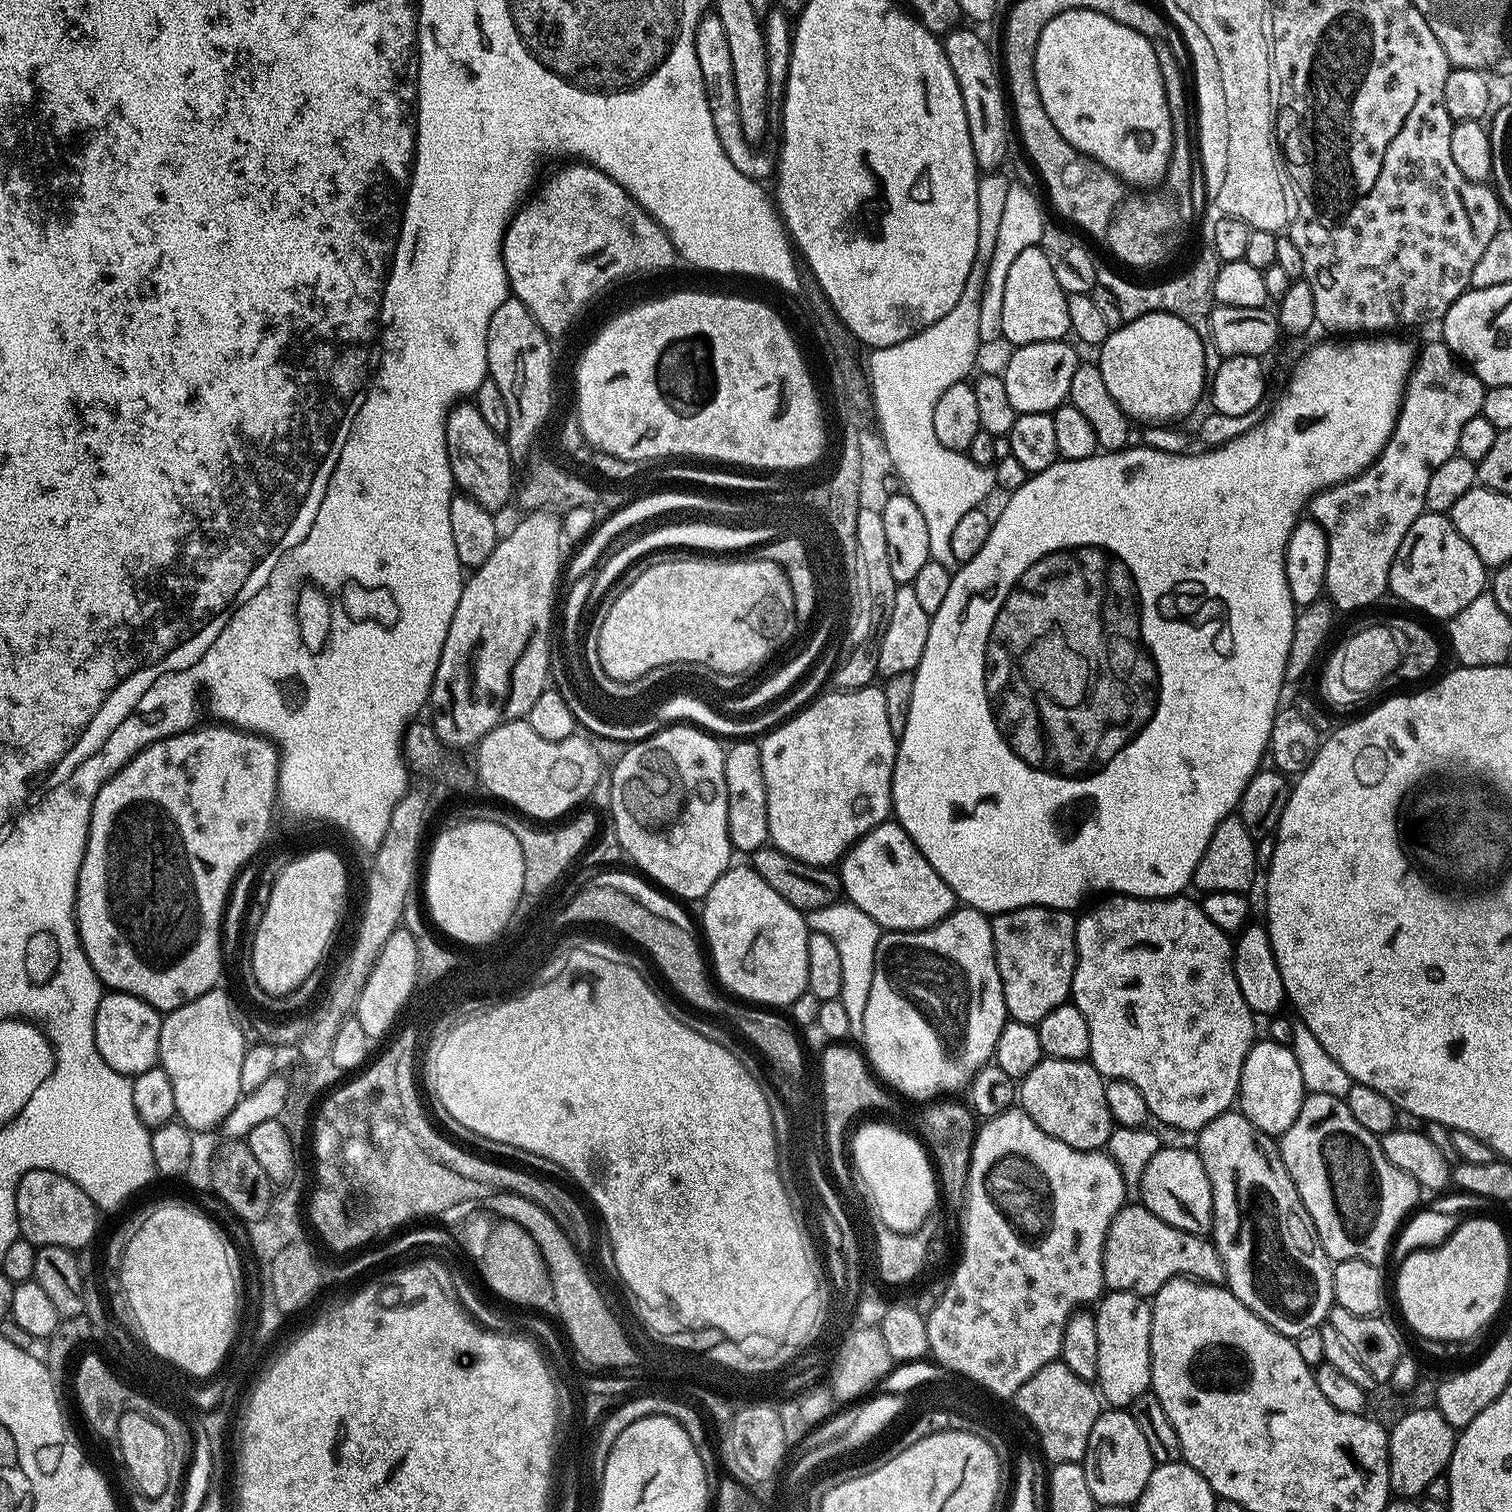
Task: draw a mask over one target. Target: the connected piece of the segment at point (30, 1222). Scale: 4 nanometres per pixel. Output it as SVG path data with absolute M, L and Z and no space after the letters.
M35 1168L22 1174L16 1187L16 1223L20 1225L20 1236L37 1246L62 1246L81 1250L96 1236L96 1216L98 1217L96 1203L61 1172Z

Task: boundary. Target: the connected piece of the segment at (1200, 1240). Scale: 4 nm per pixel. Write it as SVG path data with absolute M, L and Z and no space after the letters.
M1143 1203L1131 1204L1121 1208L1112 1219L1108 1236L1104 1240L1104 1282L1109 1289L1127 1292L1140 1286L1136 1284L1142 1283L1147 1276L1157 1276L1160 1282L1177 1278L1202 1278L1205 1284L1220 1286L1225 1283L1224 1263L1220 1261L1218 1250L1211 1239L1195 1236L1193 1232L1184 1232L1162 1222L1162 1218L1155 1216Z

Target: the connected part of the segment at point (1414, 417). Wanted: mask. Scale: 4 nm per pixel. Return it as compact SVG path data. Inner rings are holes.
M1437 342L1426 345L1407 373L1395 424L1375 459L1363 472L1317 491L1311 497L1311 515L1324 531L1328 544L1324 592L1333 609L1352 612L1355 608L1374 603L1383 592L1389 591L1388 575L1392 559L1396 557L1406 530L1410 530L1425 507L1424 495L1429 495L1433 471L1457 455L1462 426L1470 418L1483 413L1485 391L1486 385L1453 356L1447 344Z

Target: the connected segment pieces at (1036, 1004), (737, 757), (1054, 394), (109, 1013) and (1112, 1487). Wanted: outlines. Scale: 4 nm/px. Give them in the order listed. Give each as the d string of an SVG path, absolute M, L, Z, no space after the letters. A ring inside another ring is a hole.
M1015 908L1012 912L997 912L991 917L992 941L1002 994L1009 1017L1033 1026L1040 1023L1050 1010L1065 1003L1072 995L1072 975L1076 969L1076 921L1071 911L1062 908Z
M740 738L724 754L724 773L728 790L728 833L737 853L751 854L769 843L768 791L764 788L764 774L760 761L759 743Z
M1047 340L1033 344L1021 344L1011 349L1012 357L1004 364L1002 391L1010 402L1013 413L1047 412L1060 407L1068 399L1070 378L1078 363L1074 349L1064 340Z
M105 991L98 1002L94 1018L94 1038L98 1054L102 1054L102 1058L106 1058L106 1062L114 1070L129 1078L155 1068L160 1059L161 1023L161 1013L149 1006L146 1001L125 992Z
M1101 1411L1090 1430L1090 1442L1086 1446L1082 1467L1086 1474L1086 1486L1090 1486L1090 1494L1097 1505L1135 1505L1146 1482L1150 1482L1154 1461L1146 1437L1142 1435L1142 1430L1138 1430L1138 1422L1134 1422L1131 1411Z

